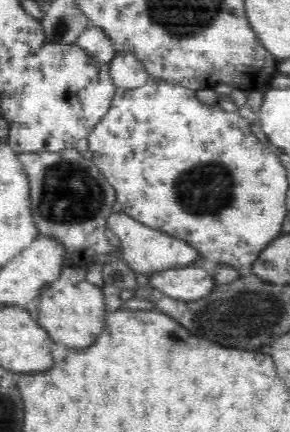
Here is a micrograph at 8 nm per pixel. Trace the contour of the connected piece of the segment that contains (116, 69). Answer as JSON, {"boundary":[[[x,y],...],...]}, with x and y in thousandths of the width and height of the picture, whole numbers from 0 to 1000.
{"boundary":[[[452,120],[403,123],[372,148],[403,204],[476,206],[521,178],[497,150]]]}

